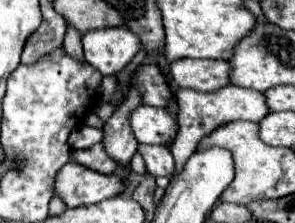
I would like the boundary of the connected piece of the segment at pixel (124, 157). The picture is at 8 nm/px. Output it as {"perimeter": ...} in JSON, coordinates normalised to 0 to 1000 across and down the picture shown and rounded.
{"perimeter":[[[444,390],[420,457],[386,493],[386,511],[353,556],[353,655],[373,709],[400,717],[414,744],[441,735],[441,709],[468,673],[468,628],[441,574],[441,511],[481,475],[481,430]]]}

